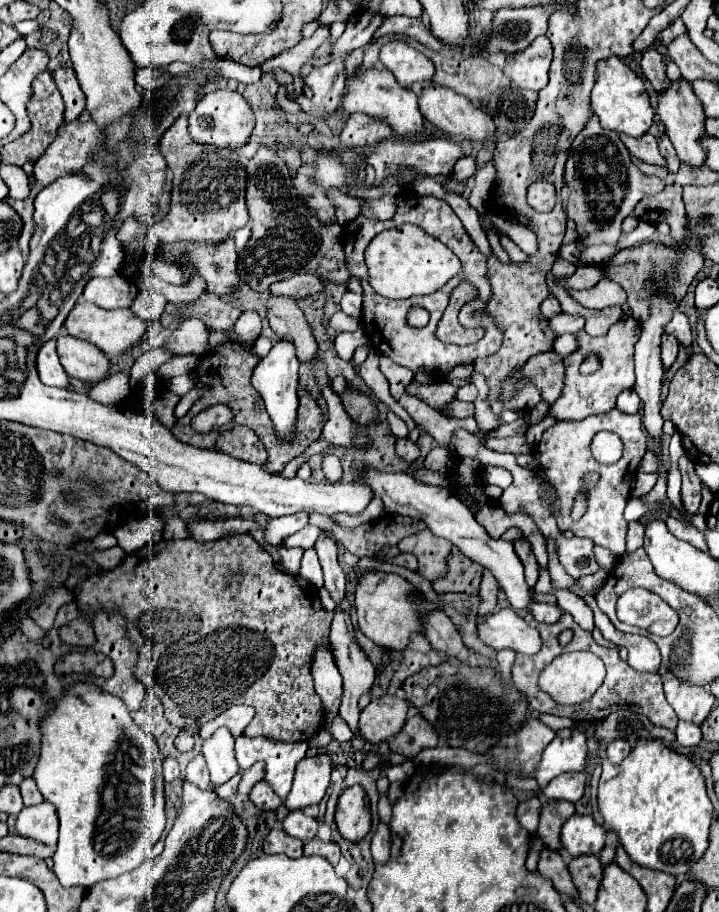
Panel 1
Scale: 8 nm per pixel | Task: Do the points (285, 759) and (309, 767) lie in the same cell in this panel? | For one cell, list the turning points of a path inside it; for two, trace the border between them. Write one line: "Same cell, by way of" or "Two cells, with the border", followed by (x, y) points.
Two cells, with the border (283, 801), (286, 801), (292, 789), (296, 766), (305, 757)

